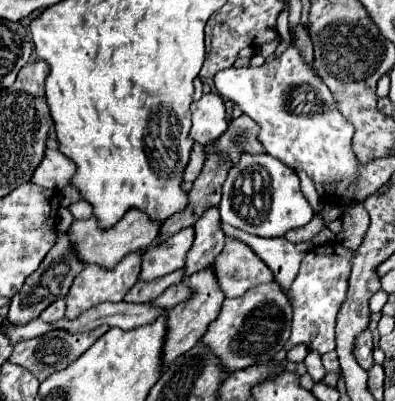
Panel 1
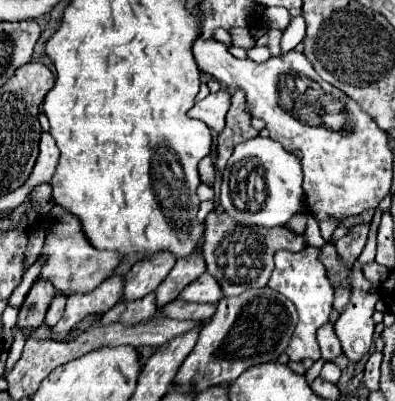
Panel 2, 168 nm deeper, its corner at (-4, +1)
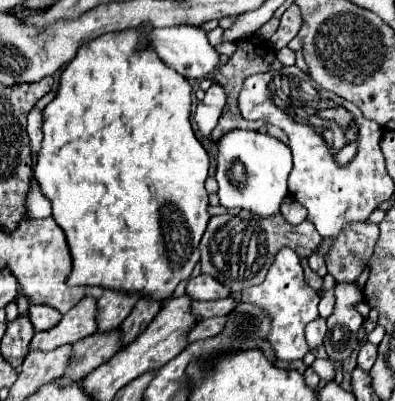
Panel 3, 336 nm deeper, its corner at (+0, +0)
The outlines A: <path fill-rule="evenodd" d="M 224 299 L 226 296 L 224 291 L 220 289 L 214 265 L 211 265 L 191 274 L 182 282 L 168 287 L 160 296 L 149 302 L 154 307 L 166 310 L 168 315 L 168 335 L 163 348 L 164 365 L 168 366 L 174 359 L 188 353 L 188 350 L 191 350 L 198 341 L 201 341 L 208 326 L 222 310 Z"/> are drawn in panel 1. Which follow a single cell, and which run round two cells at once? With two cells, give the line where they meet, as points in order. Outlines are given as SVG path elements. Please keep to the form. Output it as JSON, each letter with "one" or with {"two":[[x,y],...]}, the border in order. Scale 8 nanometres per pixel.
{"A":{"two":[[186,278],[189,285],[189,296],[167,311]]}}

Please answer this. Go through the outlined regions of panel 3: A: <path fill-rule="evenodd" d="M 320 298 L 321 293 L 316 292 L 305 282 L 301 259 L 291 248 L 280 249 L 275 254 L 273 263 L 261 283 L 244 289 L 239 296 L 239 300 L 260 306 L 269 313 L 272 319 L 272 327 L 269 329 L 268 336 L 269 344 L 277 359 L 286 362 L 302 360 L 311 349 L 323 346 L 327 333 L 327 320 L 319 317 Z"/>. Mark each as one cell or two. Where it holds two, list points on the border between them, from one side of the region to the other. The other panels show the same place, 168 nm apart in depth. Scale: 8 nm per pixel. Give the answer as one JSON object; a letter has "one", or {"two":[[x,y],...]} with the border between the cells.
{"A":{"two":[[318,317],[313,319],[304,329],[306,343],[311,348]]}}

